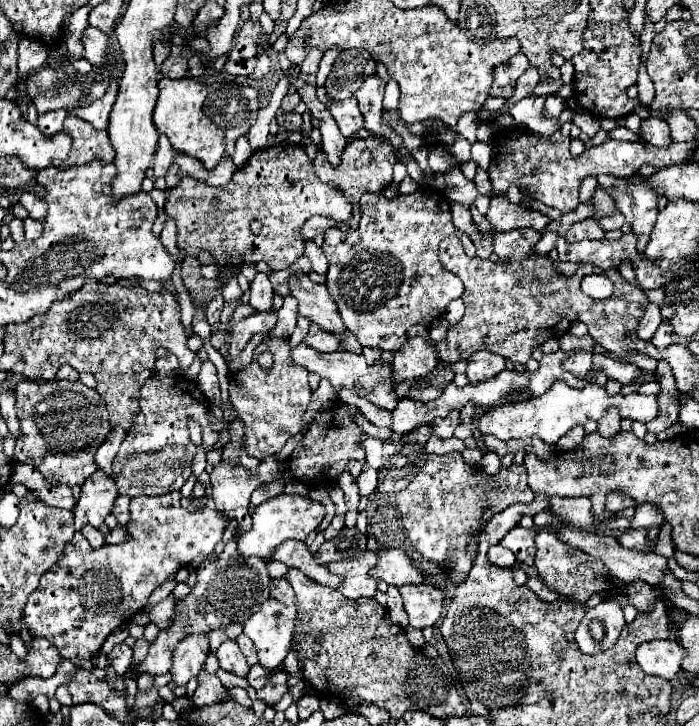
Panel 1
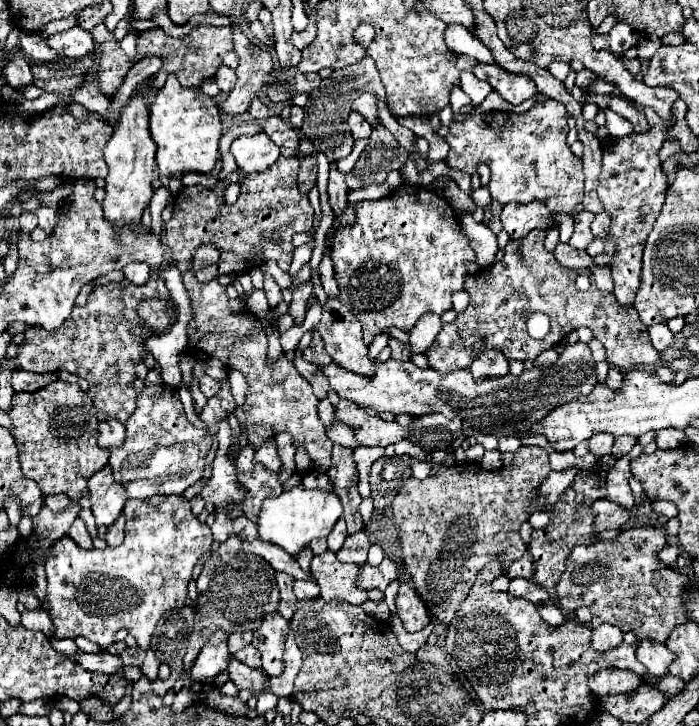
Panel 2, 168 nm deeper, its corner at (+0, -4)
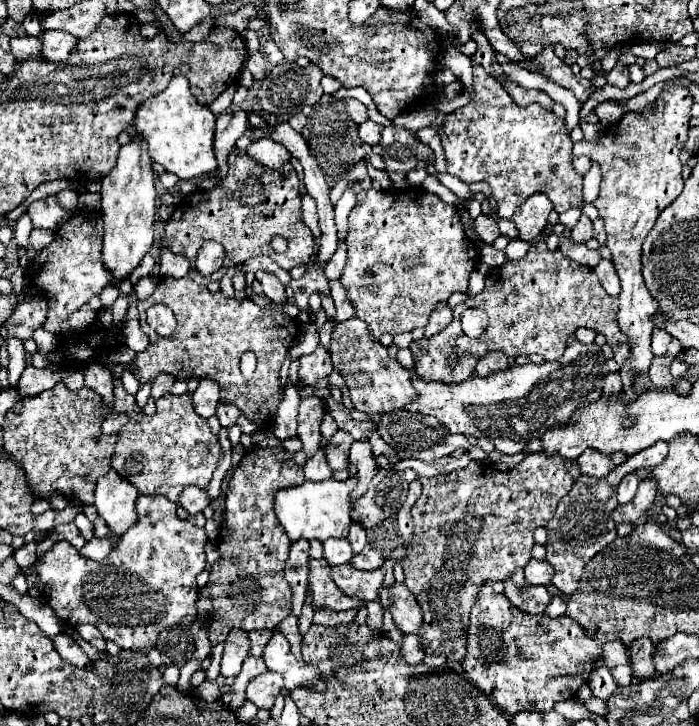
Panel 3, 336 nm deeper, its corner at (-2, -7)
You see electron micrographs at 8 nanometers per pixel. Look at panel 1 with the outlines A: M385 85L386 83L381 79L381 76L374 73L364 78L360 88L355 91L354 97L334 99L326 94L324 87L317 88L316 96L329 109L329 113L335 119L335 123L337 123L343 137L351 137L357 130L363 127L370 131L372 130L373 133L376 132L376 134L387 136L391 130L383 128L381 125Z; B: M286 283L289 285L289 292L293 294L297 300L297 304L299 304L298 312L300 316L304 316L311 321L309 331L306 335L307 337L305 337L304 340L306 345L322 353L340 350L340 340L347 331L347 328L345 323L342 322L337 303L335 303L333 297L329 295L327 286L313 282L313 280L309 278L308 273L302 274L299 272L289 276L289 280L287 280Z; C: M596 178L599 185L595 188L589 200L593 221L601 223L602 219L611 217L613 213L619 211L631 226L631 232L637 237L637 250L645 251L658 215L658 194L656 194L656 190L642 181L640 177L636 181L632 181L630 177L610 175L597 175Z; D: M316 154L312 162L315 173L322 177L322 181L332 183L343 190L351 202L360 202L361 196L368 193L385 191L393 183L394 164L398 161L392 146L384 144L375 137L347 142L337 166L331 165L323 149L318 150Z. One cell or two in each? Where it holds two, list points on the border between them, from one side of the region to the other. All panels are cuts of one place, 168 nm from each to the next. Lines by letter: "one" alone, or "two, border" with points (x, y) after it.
A: two, border (354, 97), (363, 118), (364, 126)
B: two, border (311, 322), (326, 330), (341, 337)
C: two, border (599, 185), (602, 185), (611, 194), (617, 211)
D: one

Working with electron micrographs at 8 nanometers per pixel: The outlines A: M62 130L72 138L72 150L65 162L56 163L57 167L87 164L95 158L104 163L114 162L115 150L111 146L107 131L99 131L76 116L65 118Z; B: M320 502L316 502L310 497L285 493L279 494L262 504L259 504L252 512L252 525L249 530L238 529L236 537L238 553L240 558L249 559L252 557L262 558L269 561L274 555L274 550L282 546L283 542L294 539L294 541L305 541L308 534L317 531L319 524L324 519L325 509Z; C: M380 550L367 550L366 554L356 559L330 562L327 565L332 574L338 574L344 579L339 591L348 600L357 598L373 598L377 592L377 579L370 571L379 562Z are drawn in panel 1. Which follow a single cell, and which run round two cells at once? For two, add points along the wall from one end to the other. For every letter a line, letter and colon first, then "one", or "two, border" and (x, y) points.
A: one
B: one
C: one

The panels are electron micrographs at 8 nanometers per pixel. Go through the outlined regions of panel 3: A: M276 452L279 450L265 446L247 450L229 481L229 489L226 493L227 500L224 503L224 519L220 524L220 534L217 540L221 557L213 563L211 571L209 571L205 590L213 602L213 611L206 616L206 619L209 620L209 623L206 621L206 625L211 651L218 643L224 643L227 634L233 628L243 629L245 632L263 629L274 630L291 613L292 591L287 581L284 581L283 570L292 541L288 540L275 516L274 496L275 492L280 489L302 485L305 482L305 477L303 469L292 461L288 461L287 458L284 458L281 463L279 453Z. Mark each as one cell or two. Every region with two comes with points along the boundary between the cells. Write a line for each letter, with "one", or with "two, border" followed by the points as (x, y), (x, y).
A: one

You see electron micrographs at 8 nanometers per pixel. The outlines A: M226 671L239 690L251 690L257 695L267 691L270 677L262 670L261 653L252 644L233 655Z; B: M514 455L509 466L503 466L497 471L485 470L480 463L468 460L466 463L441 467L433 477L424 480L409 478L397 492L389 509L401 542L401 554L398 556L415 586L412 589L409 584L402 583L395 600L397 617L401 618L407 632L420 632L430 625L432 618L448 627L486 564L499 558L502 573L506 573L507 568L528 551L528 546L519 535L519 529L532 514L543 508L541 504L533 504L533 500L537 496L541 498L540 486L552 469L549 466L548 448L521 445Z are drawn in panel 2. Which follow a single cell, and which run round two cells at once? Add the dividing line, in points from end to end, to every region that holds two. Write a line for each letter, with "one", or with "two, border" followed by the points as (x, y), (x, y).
A: two, border (233, 657), (251, 667), (261, 669)
B: two, border (414, 588), (422, 603), (430, 618)

